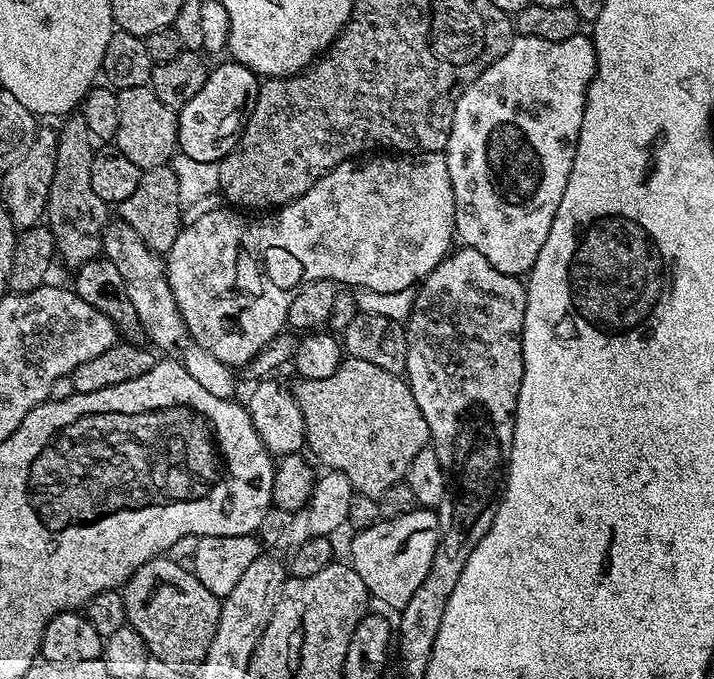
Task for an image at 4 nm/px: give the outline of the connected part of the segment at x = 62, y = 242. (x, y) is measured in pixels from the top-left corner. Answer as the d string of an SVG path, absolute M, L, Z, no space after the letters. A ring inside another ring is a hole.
M69 115L61 124L64 125L59 125L58 128L56 169L48 191L46 227L56 239L57 257L61 261L64 259L69 264L69 269L75 270L101 255L102 233L110 220L110 208L102 202L102 198L98 198L98 194L94 194L94 186L90 186L94 147L92 148L93 141L89 137L83 115Z

